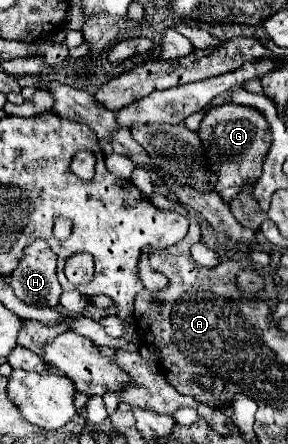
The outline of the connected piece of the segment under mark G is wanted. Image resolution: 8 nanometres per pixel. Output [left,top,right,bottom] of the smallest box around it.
[198,103,272,201]

